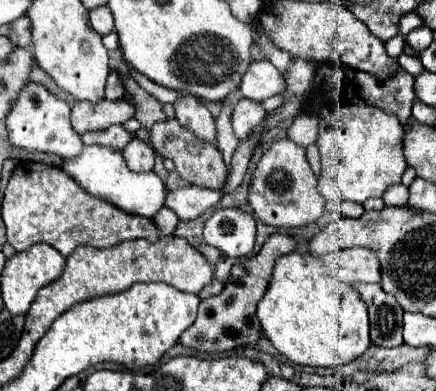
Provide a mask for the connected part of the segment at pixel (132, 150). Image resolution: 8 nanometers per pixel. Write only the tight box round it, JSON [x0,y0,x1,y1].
[123,137,155,171]

